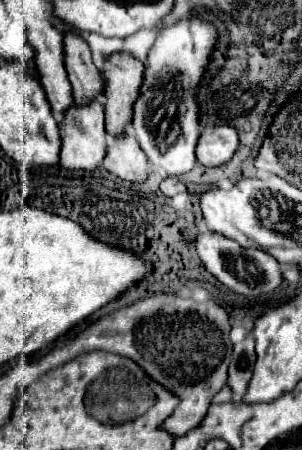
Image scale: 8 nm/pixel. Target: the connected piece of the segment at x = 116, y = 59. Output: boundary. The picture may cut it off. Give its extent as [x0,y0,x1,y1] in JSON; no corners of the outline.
[106,53,146,137]

